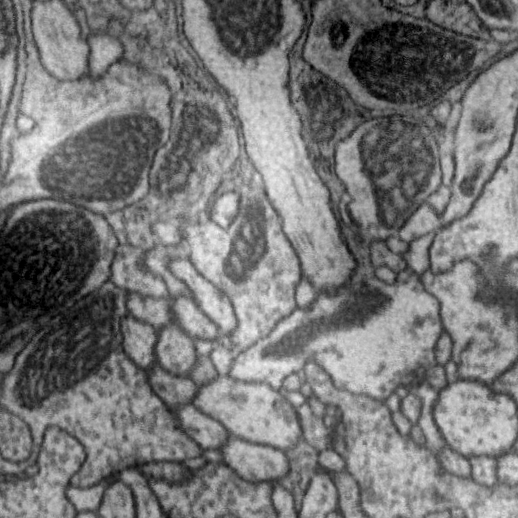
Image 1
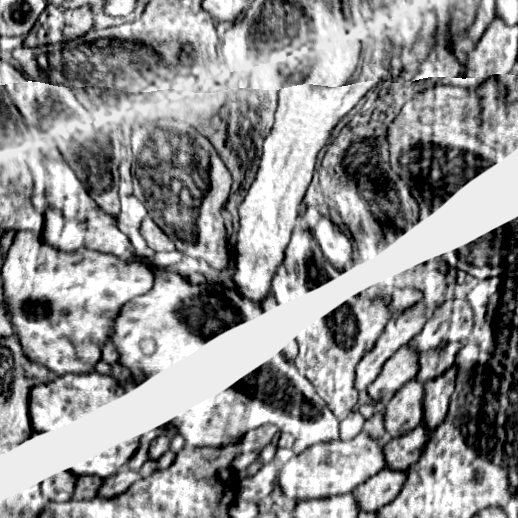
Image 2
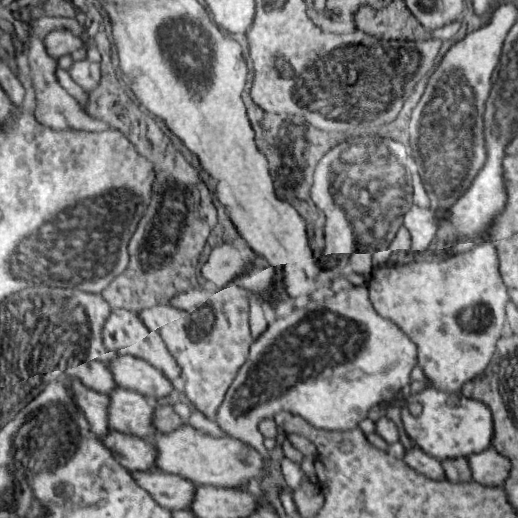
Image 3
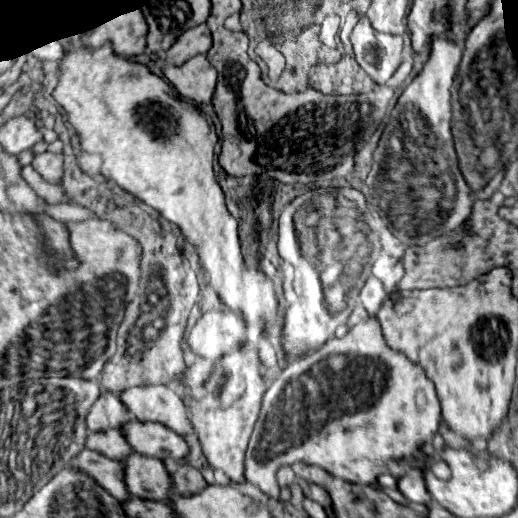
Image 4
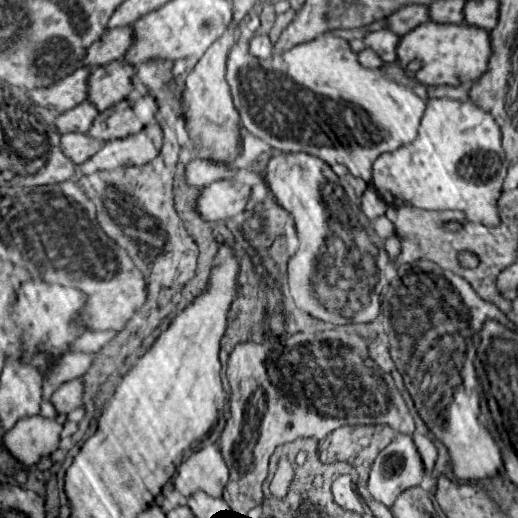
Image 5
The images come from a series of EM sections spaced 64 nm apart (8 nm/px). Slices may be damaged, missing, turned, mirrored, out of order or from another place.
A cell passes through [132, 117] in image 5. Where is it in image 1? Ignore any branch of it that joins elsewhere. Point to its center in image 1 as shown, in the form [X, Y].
[186, 315]

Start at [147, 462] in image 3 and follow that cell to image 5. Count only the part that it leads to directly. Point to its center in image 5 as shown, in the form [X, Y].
[115, 41]

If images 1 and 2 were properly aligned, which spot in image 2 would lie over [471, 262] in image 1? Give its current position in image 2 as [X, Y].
[92, 259]

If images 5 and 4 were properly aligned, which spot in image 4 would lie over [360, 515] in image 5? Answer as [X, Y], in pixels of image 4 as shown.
[336, 8]

